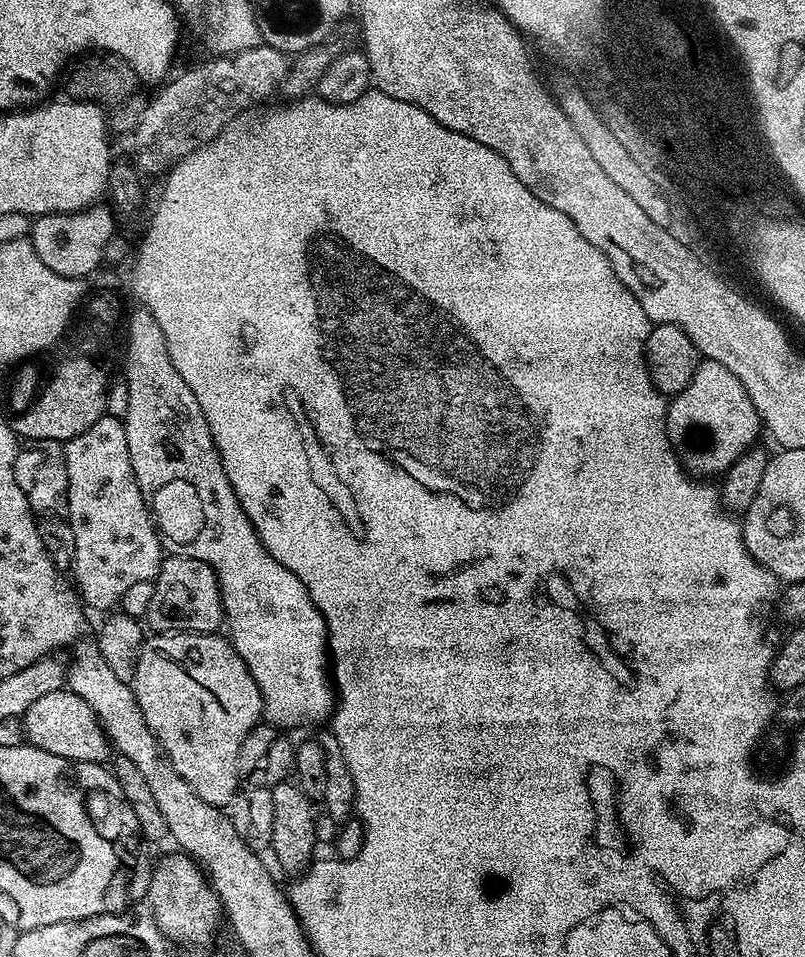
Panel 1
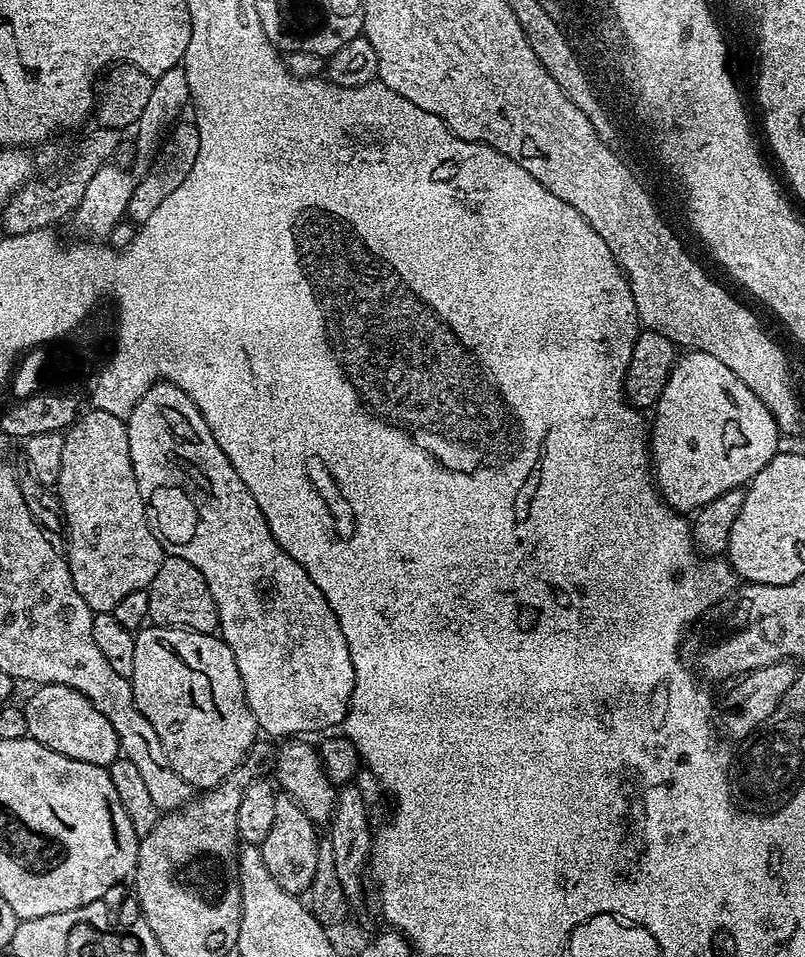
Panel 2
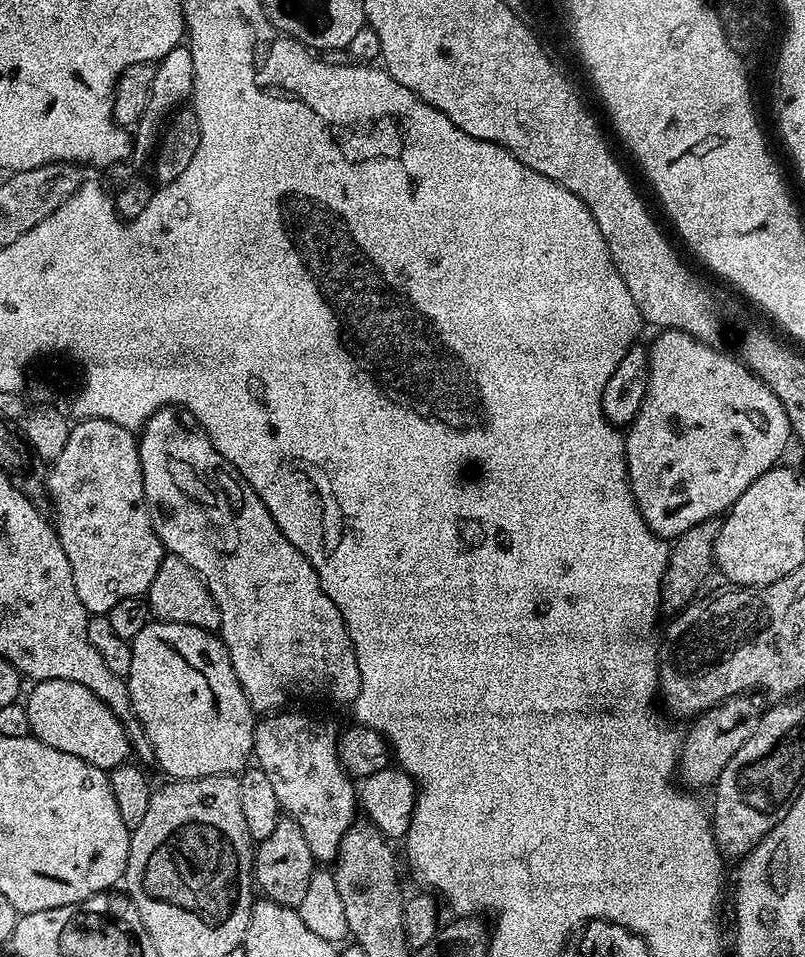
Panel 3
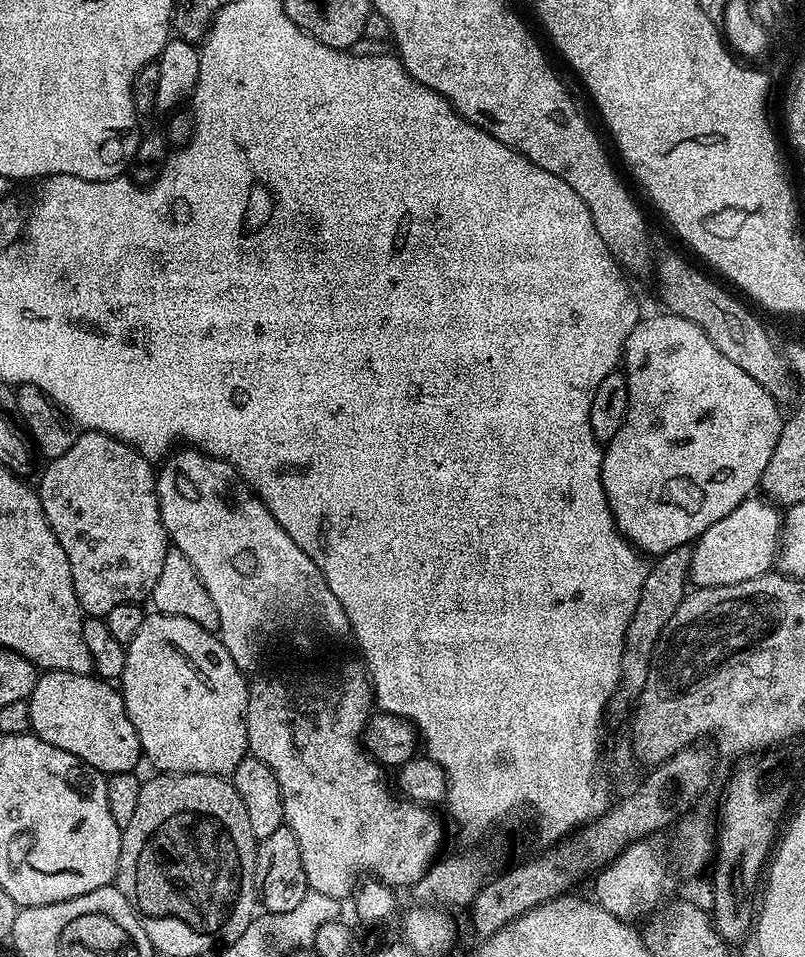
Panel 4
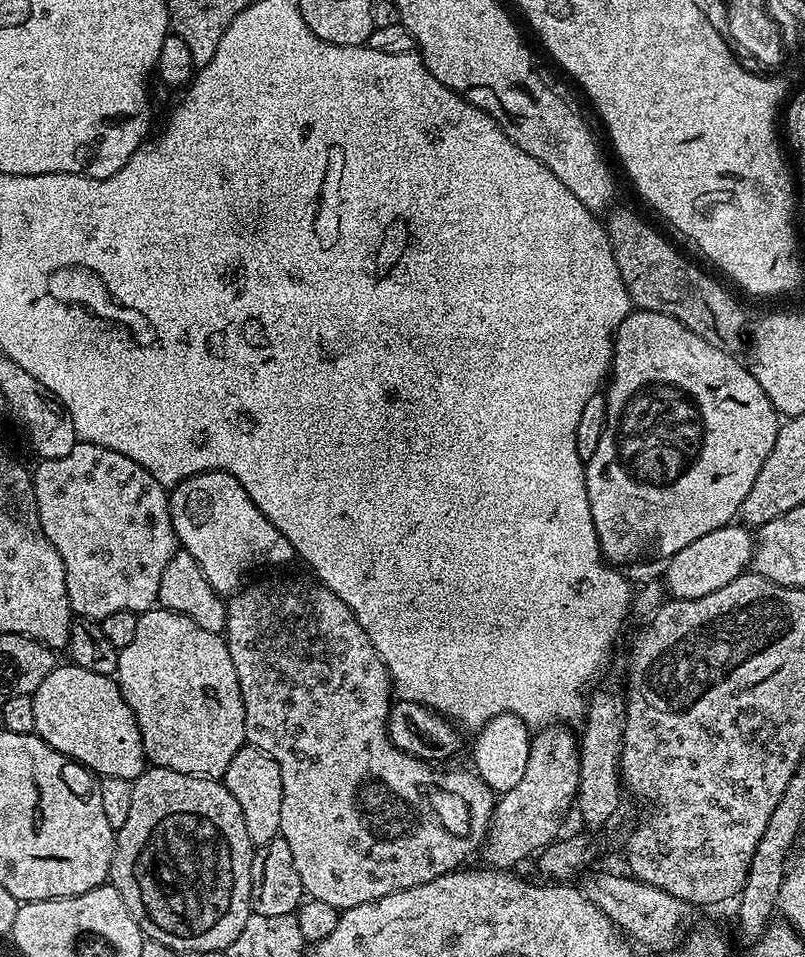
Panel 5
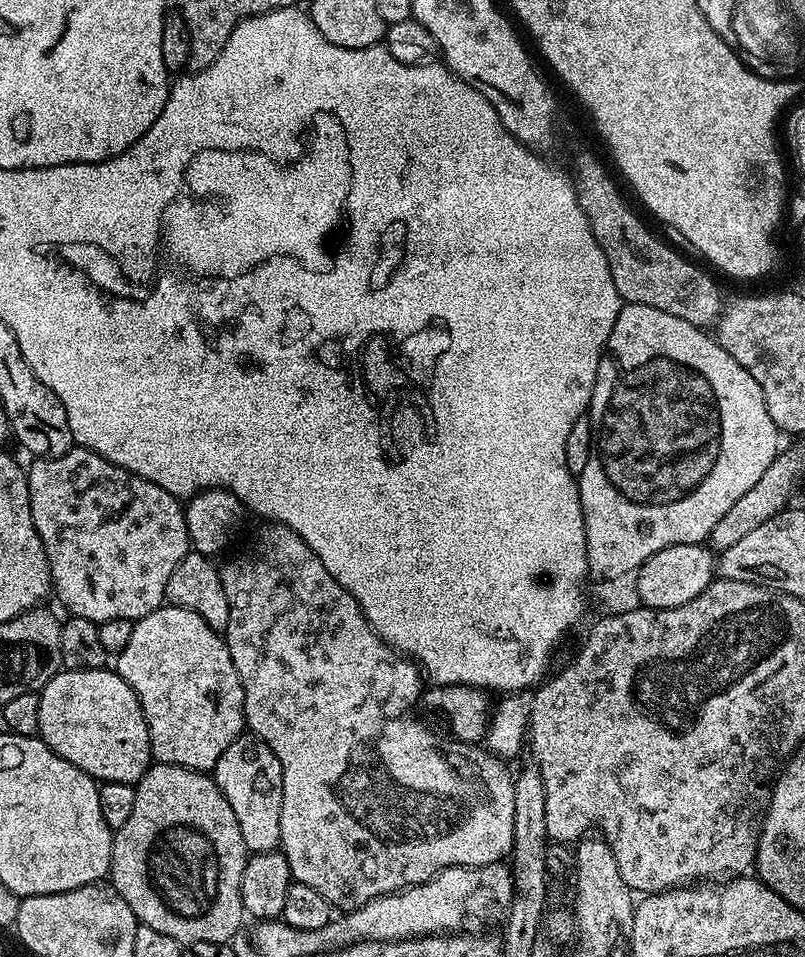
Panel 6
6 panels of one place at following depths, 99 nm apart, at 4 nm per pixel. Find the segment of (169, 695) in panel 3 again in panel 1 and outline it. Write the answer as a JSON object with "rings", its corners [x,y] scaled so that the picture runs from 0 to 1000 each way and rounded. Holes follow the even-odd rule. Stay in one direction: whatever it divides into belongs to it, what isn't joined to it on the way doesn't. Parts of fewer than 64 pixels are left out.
{"rings":[[[241,660],[185,664],[174,676],[166,712],[176,750],[181,750],[181,759],[186,759],[191,771],[196,771],[216,805],[236,817],[251,838],[261,838],[272,845],[287,841],[299,822],[296,784],[301,784],[301,775],[324,755],[328,743],[328,731],[311,700],[306,700],[306,692],[301,692],[287,672],[275,665]]]}

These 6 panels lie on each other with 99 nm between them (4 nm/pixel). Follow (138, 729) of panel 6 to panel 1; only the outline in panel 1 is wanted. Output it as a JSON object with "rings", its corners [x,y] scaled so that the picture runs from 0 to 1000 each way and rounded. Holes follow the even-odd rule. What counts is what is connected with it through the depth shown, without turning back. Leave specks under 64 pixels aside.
{"rings":[[[83,718],[47,729],[47,734],[30,744],[27,755],[34,776],[62,788],[72,788],[72,792],[113,798],[129,798],[135,793],[137,774],[119,744],[107,738],[97,725],[84,722]]]}

